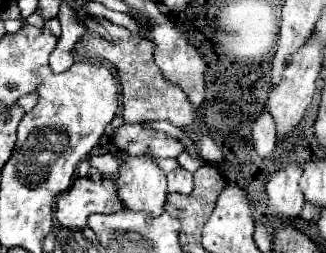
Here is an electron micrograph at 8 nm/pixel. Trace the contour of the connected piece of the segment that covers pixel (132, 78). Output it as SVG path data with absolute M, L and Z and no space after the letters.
M86 29L86 35L74 47L74 57L98 57L116 65L122 85L122 107L126 123L166 119L176 127L186 129L196 119L196 107L190 103L188 95L180 87L168 83L168 79L160 75L160 69L156 67L156 63L152 63L152 55L154 55L154 43L150 39L132 37L132 33L126 29L116 29L112 41L106 41L96 31Z

